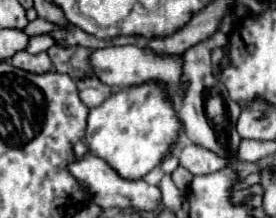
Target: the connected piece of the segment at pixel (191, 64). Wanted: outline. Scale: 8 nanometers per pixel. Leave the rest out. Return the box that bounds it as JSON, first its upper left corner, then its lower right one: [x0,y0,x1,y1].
[178,31,240,157]

